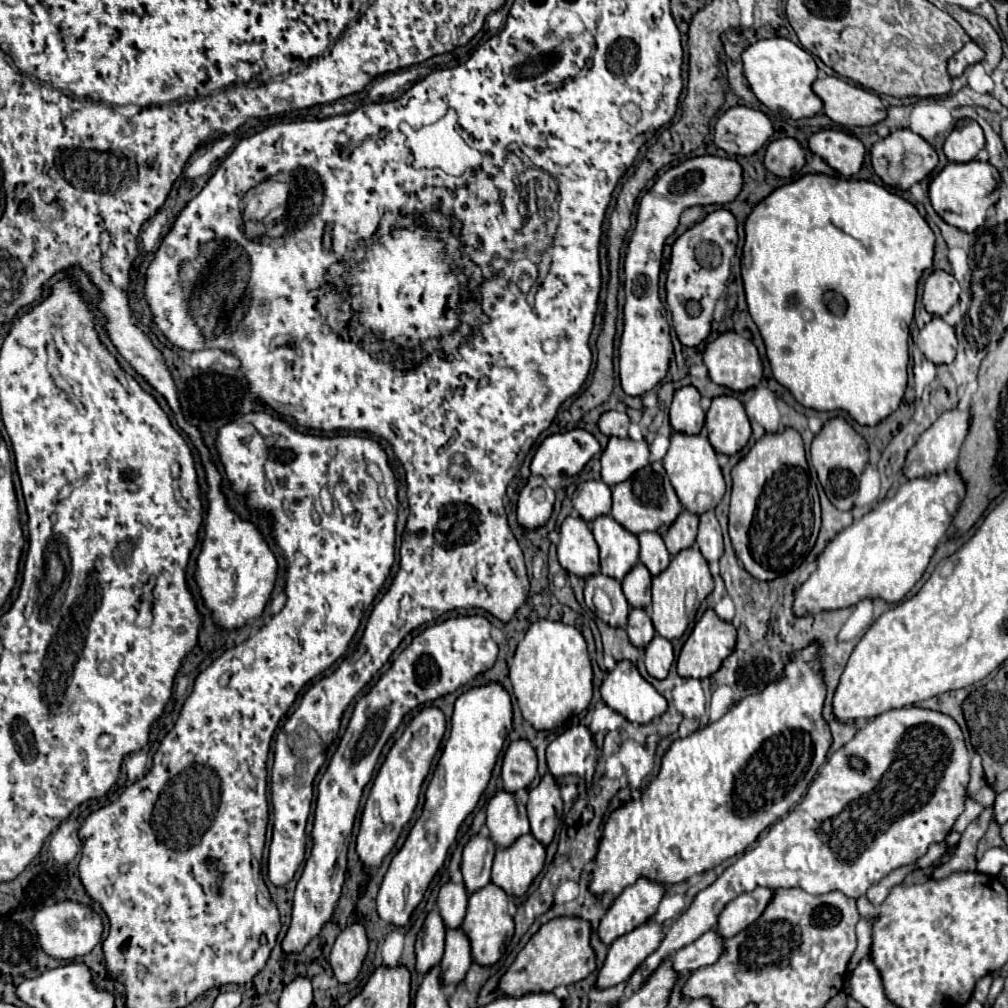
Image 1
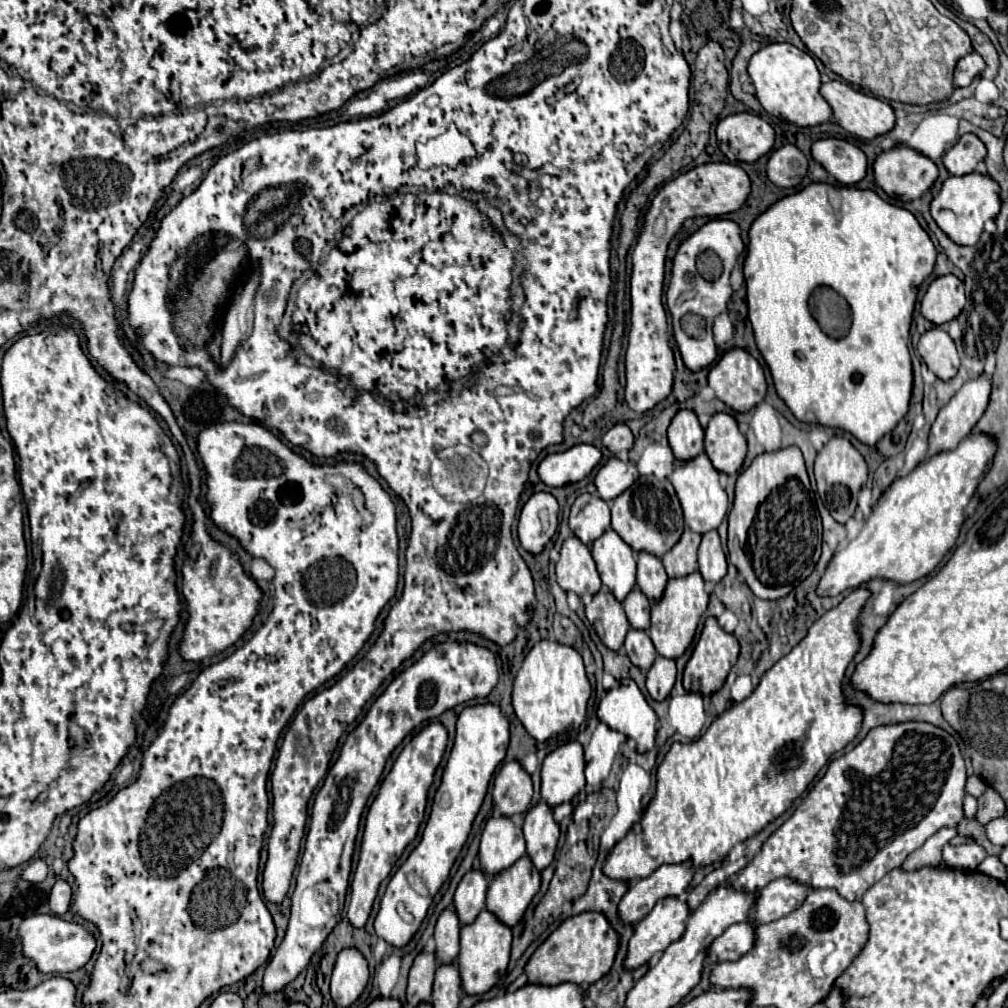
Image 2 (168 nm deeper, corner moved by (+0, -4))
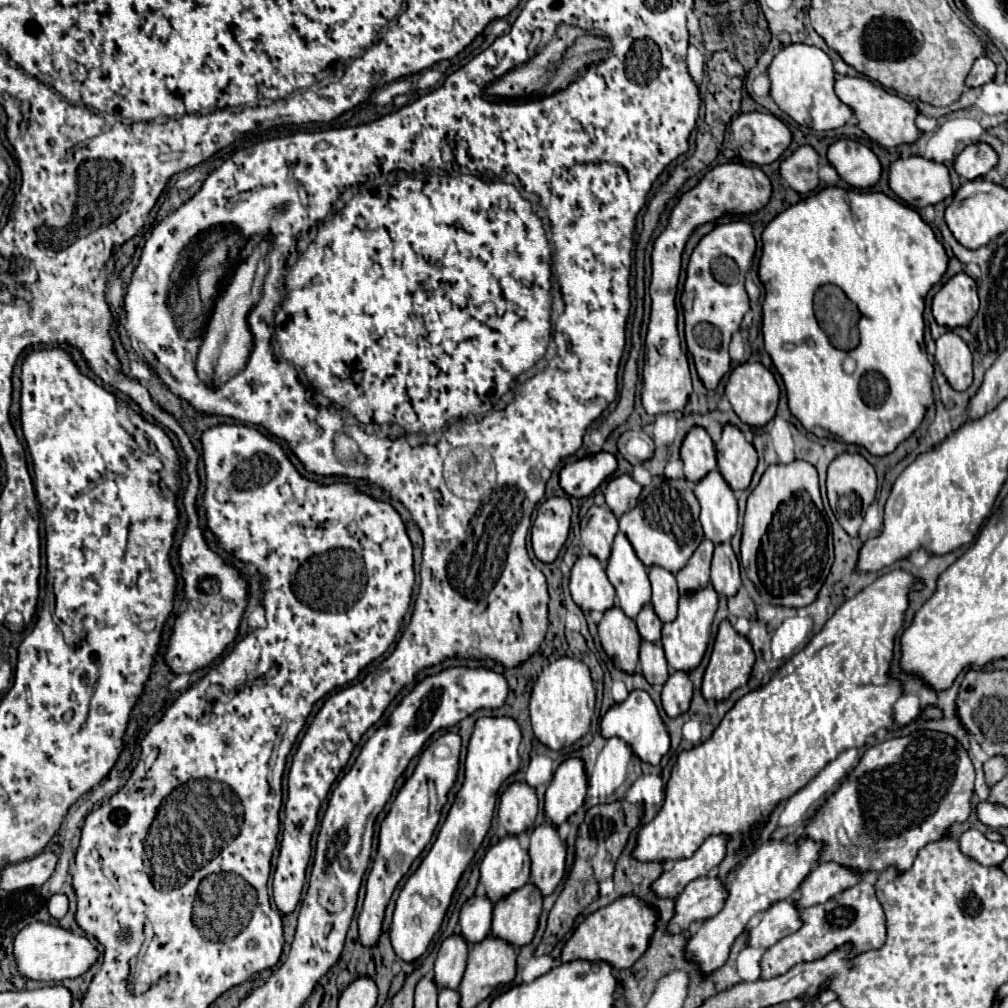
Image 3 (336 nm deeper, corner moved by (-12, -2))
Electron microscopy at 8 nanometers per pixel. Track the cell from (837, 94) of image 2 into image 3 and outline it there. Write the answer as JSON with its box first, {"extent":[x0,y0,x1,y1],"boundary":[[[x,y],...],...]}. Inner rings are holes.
{"extent":[834,75,920,147],"boundary":[[[838,75],[834,91],[836,91],[836,97],[854,111],[854,115],[858,119],[858,127],[870,139],[878,141],[880,145],[896,147],[896,145],[912,143],[912,141],[918,139],[920,131],[914,123],[914,119],[918,115],[918,109],[912,103],[904,101],[902,97],[892,95],[882,87],[876,87],[872,81],[868,81],[864,77],[842,77],[842,75]]]}

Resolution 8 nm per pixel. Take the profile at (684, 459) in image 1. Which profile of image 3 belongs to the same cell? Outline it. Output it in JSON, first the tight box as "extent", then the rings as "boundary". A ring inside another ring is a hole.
{"extent":[694,469,738,543],"boundary":[[[712,469],[694,485],[700,503],[700,523],[704,535],[718,543],[730,541],[738,529],[738,501],[718,469]]]}

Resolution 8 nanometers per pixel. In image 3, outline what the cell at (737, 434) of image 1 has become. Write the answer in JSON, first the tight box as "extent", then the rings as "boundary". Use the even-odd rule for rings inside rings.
{"extent":[716,425,756,489],"boundary":[[[726,425],[716,443],[718,469],[732,489],[746,489],[756,469],[756,449],[736,425]]]}

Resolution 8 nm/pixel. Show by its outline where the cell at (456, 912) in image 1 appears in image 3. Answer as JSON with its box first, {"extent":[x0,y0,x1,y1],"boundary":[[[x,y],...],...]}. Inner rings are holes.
{"extent":[434,933,468,987],"boundary":[[[454,933],[448,939],[444,939],[438,959],[434,965],[434,981],[438,987],[458,987],[466,969],[468,959],[468,943],[464,935]]]}

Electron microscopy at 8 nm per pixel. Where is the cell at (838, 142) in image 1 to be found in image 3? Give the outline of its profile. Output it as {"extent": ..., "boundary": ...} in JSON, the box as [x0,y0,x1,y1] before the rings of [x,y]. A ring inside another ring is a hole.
{"extent":[828,139,880,189],"boundary":[[[838,139],[828,147],[828,161],[852,187],[868,189],[880,179],[880,161],[866,145],[852,139]]]}

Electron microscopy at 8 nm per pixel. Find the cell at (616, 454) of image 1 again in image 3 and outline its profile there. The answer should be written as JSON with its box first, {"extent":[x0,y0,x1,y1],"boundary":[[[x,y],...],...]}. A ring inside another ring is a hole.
{"extent":[606,475,642,517],"boundary":[[[620,475],[608,481],[606,487],[606,505],[620,517],[622,513],[626,513],[628,509],[632,509],[632,505],[636,505],[636,499],[640,495],[642,487],[628,475]]]}

